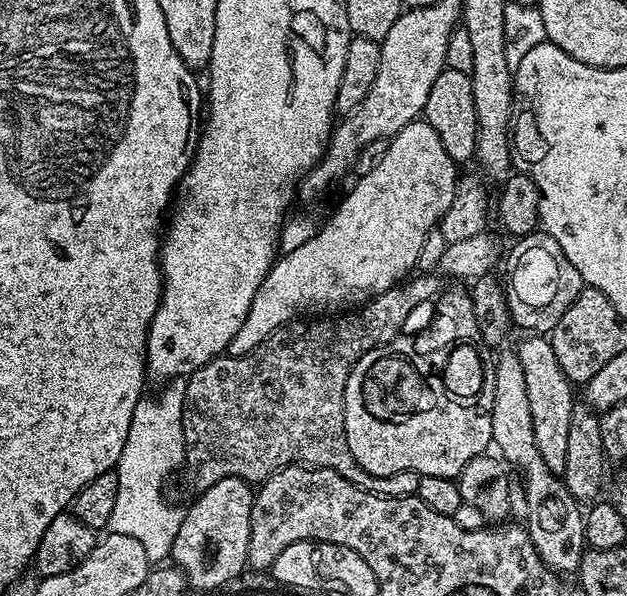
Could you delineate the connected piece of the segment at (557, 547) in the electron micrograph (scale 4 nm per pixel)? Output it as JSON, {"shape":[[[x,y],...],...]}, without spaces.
{"shape":[[[515,351],[504,352],[494,361],[494,406],[492,407],[492,444],[495,451],[513,469],[518,471],[519,479],[524,482],[526,490],[526,506],[528,518],[526,527],[545,568],[551,568],[557,574],[575,573],[580,560],[586,551],[584,539],[584,512],[581,501],[575,500],[570,490],[564,485],[563,479],[542,462],[542,454],[538,454],[538,442],[534,442],[534,418],[530,418],[530,398],[526,395],[526,374],[522,374],[522,362],[516,357]]]}

